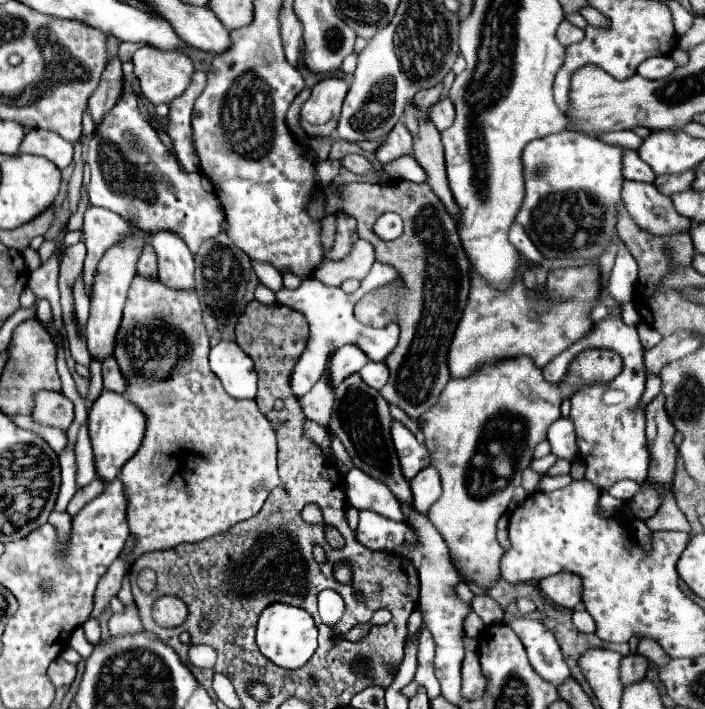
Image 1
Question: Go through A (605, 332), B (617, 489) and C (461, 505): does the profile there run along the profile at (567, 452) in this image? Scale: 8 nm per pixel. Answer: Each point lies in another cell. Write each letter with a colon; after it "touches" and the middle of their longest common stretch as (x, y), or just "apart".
A: touches (575, 436)
B: apart
C: touches (550, 426)

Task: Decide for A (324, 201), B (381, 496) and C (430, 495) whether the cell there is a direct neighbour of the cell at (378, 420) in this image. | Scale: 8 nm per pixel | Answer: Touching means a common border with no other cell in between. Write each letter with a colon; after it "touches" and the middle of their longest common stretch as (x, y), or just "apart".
A: touches (383, 397)
B: touches (378, 479)
C: touches (410, 492)

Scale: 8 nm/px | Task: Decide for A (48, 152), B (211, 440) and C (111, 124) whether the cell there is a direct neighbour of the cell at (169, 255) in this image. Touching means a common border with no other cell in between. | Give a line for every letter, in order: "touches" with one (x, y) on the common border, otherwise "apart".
A: apart
B: touches (174, 289)
C: touches (178, 237)

